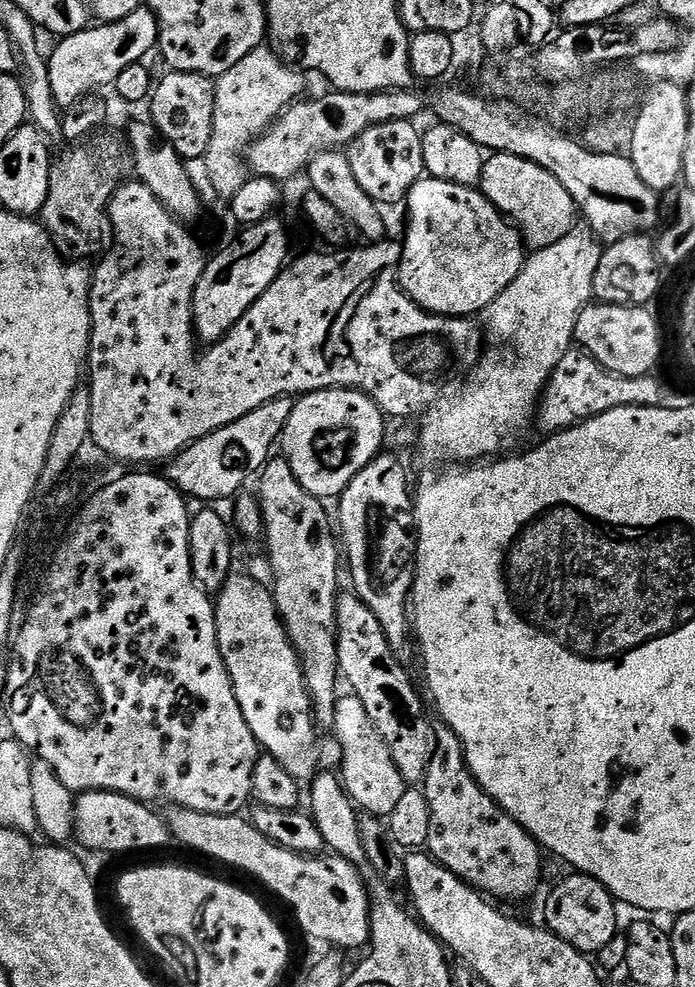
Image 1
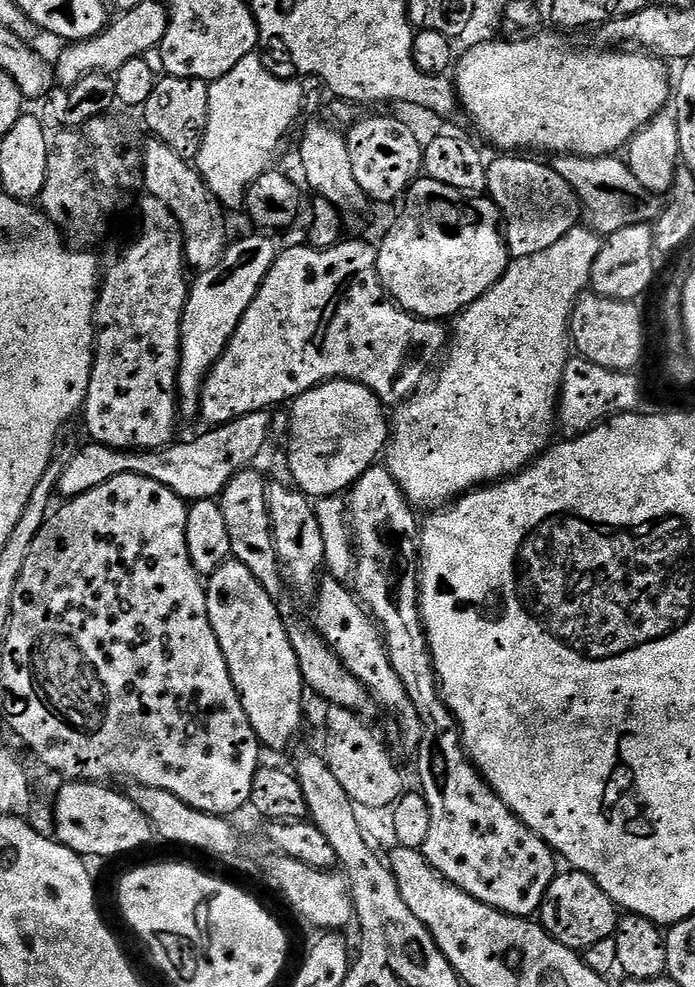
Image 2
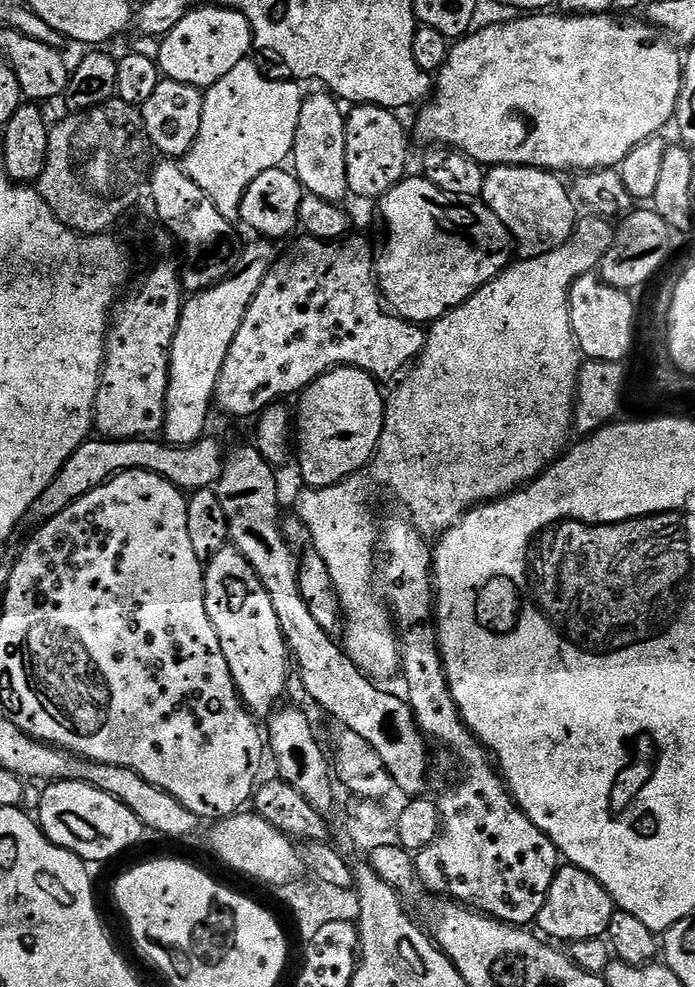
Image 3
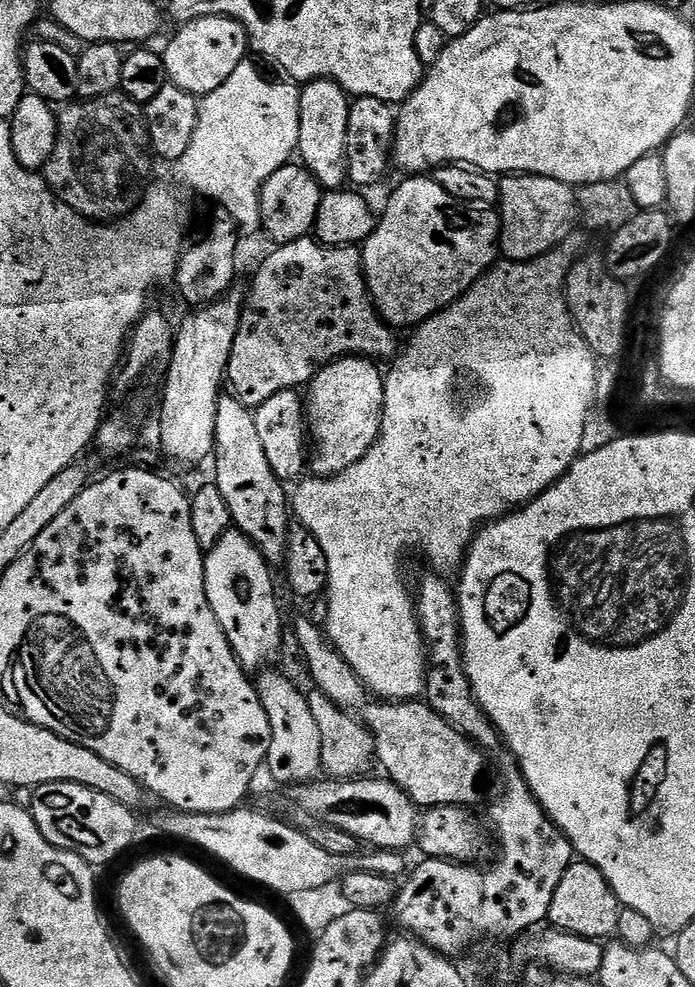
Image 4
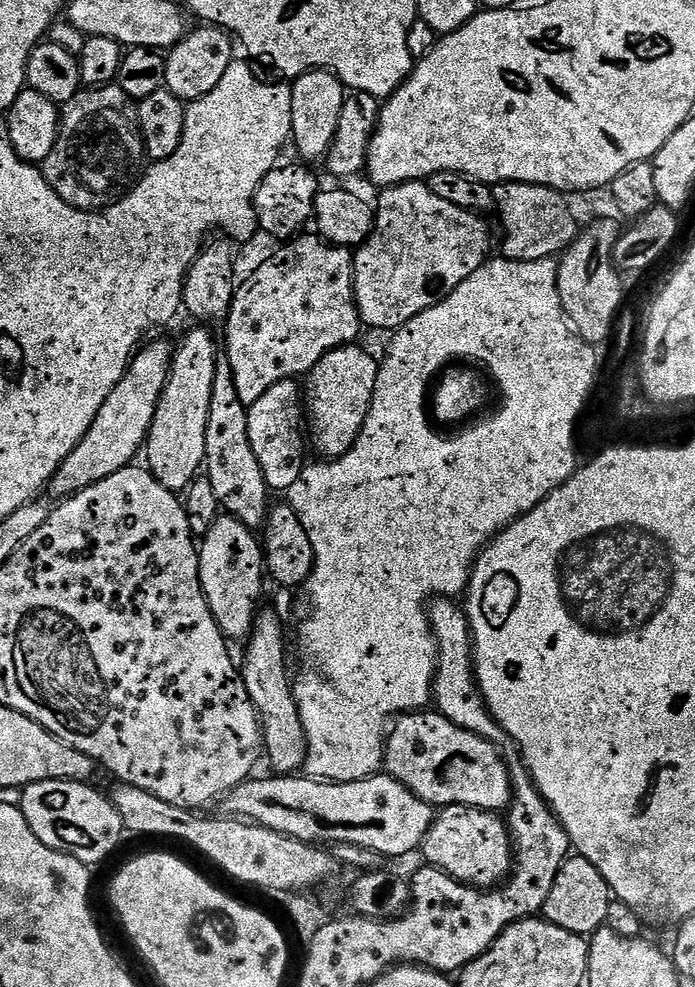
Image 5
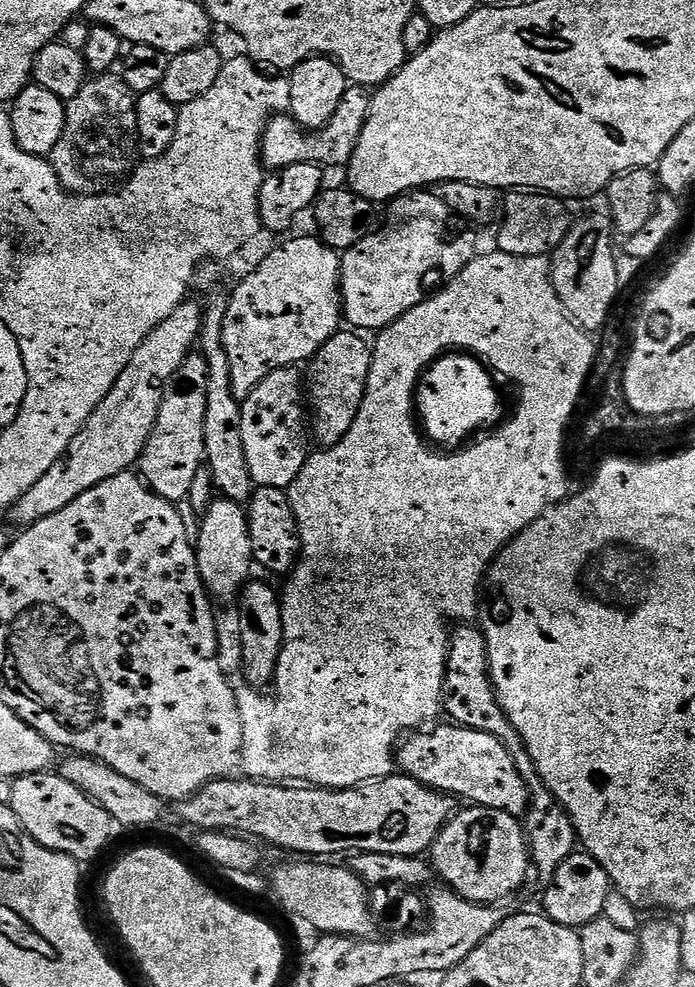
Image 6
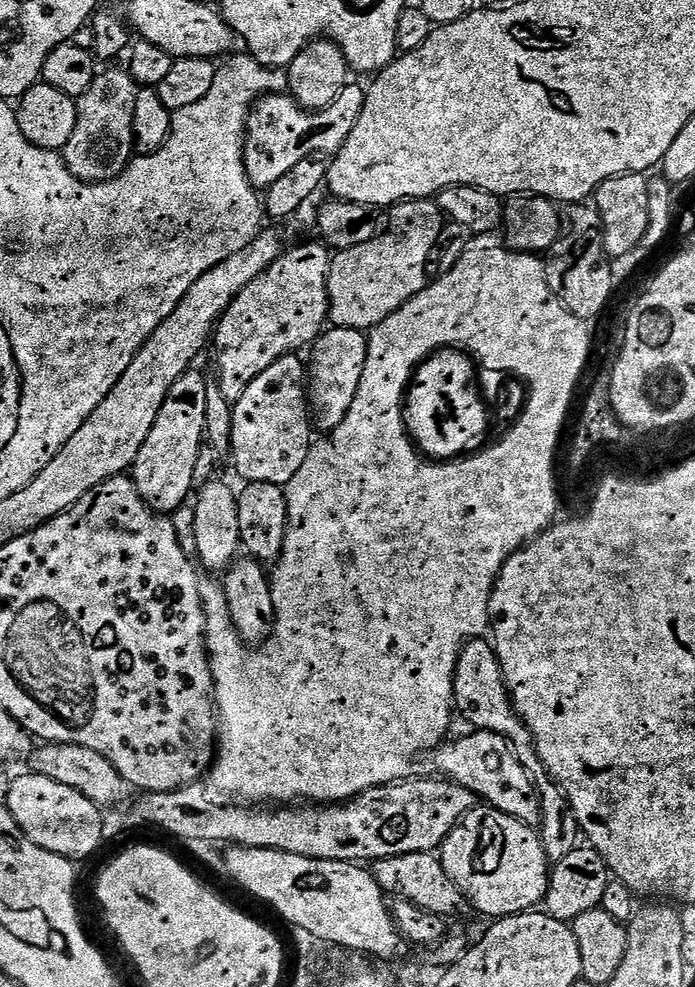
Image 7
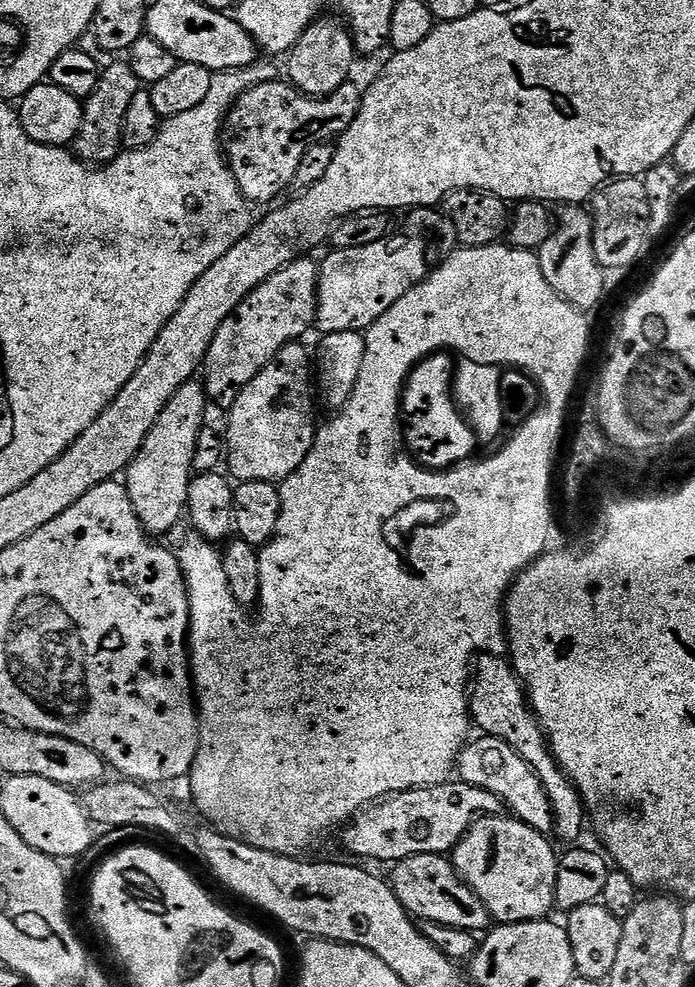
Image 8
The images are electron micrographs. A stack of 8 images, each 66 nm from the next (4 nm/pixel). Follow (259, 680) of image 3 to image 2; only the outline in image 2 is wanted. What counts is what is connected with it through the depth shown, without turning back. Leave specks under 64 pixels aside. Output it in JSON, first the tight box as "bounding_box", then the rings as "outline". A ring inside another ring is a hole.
{"bounding_box":[206,558,306,752],"outline":[[[229,558],[217,572],[207,577],[206,591],[210,626],[218,638],[218,646],[222,646],[222,654],[242,702],[242,710],[246,710],[246,718],[250,718],[250,726],[254,726],[254,734],[260,739],[261,745],[265,749],[273,748],[280,752],[283,748],[290,747],[292,739],[300,732],[300,723],[304,720],[304,692],[306,693],[300,663],[288,637],[285,617],[280,617],[280,612],[276,609],[277,601],[265,590],[262,582],[258,582],[258,578],[254,578],[254,574],[250,574],[250,570],[234,558]]]}

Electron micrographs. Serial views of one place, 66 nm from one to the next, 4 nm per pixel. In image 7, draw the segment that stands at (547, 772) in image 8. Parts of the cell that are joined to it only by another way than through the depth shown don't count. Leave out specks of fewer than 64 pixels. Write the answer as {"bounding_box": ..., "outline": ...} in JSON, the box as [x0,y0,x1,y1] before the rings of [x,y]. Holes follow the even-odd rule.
{"bounding_box":[454,639,581,862],"outline":[[[487,639],[467,641],[463,650],[460,651],[454,680],[454,694],[456,695],[455,711],[459,715],[461,712],[472,723],[473,729],[498,734],[512,745],[518,762],[526,766],[526,770],[532,776],[532,781],[536,783],[536,788],[540,791],[542,823],[538,831],[540,839],[544,841],[548,859],[555,862],[566,858],[566,854],[570,854],[581,843],[580,823],[576,820],[572,809],[568,807],[568,801],[564,799],[560,785],[548,775],[543,762],[540,761],[540,755],[536,753],[530,730],[524,724],[524,719],[516,713],[516,708],[512,705],[512,697],[508,695],[508,687],[500,669],[500,660],[496,657],[495,647]]]}

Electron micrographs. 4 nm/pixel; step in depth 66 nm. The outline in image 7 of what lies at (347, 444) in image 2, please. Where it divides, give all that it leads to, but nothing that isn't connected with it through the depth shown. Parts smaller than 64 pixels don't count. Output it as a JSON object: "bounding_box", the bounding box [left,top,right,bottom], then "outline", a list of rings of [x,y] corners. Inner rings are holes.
{"bounding_box":[306,327,368,433],"outline":[[[329,327],[321,332],[316,343],[311,345],[312,361],[306,364],[308,373],[308,402],[314,424],[321,433],[333,432],[350,414],[358,386],[362,382],[362,370],[366,366],[368,338],[358,328]]]}

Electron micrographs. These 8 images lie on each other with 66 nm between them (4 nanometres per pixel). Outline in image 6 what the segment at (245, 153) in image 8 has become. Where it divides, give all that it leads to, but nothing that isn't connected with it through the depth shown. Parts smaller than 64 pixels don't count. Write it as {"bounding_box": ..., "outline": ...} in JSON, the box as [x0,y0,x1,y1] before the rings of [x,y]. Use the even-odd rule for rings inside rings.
{"bounding_box":[260,86,372,170],"outline":[[[349,86],[334,118],[324,128],[305,130],[291,115],[273,116],[264,130],[264,140],[260,144],[260,158],[268,170],[281,170],[300,163],[327,166],[329,169],[347,166],[352,161],[358,140],[368,121],[368,111],[372,97],[364,86]]]}

